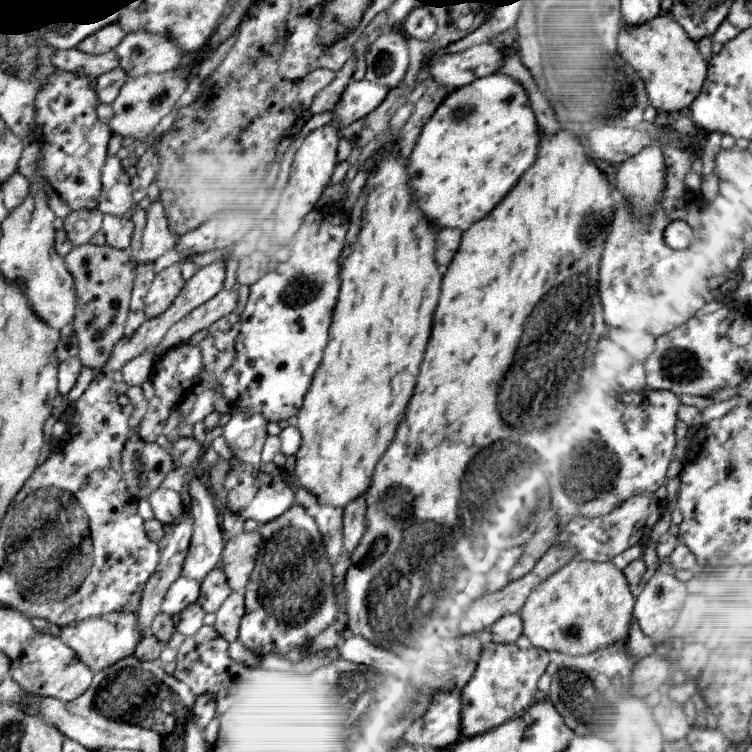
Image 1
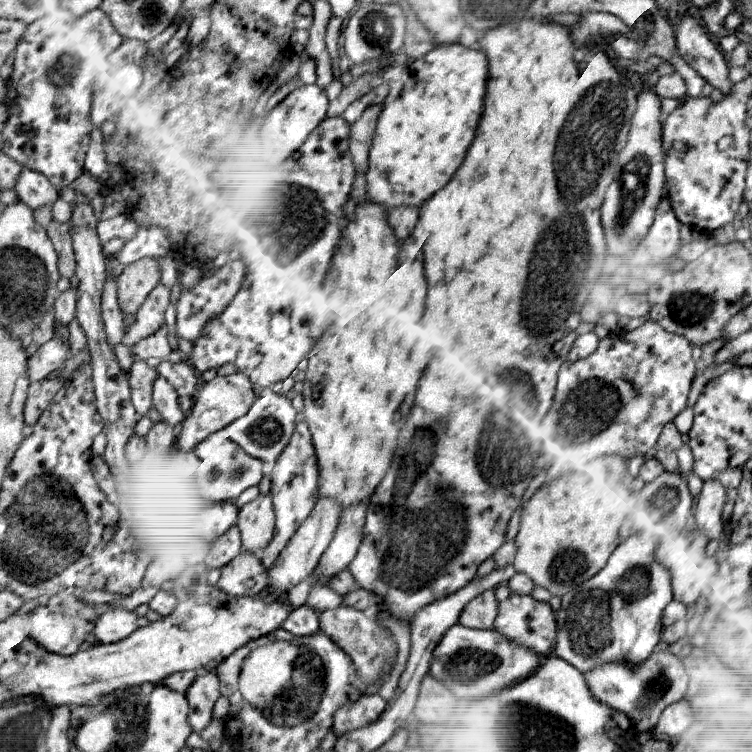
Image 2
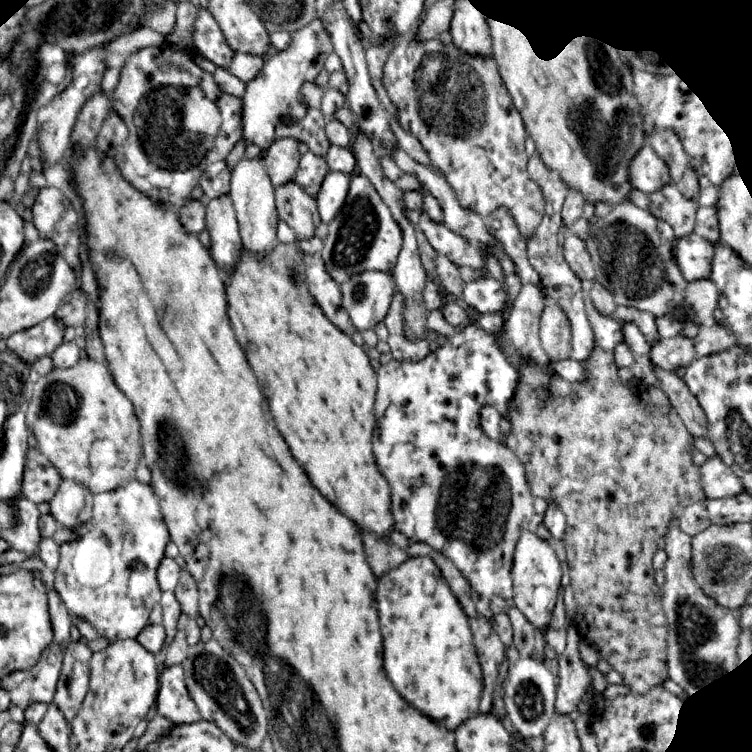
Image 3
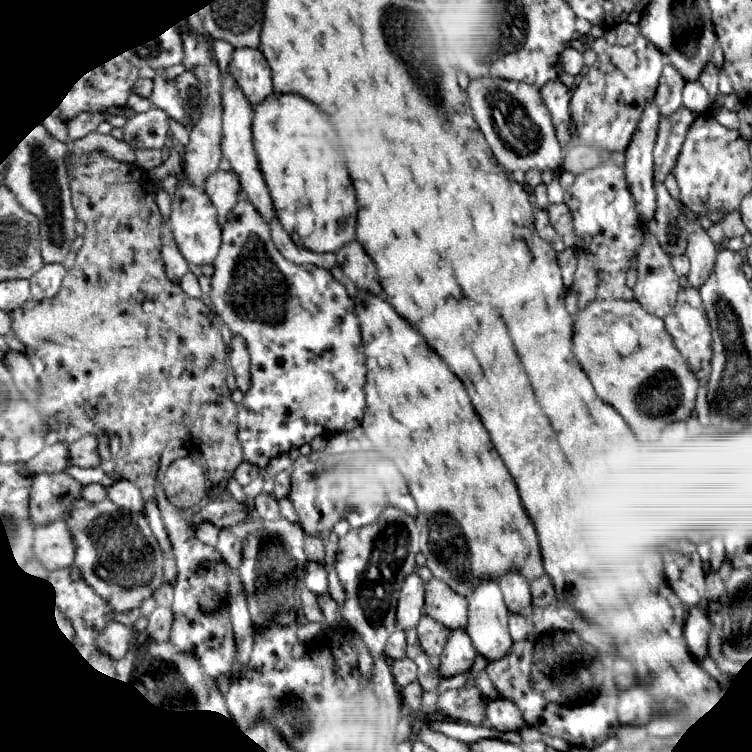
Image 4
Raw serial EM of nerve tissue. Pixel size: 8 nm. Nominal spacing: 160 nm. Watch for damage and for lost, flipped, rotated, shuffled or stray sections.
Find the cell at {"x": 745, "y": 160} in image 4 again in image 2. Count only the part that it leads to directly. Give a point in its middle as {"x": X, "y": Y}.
{"x": 744, "y": 409}

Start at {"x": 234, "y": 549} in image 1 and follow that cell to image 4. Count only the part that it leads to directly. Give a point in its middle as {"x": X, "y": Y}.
{"x": 446, "y": 603}

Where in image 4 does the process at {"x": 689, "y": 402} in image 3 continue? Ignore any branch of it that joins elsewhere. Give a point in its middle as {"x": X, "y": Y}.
{"x": 26, "y": 379}

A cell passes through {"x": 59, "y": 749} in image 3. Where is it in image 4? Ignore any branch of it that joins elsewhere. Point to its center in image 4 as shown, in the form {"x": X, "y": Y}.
{"x": 668, "y": 100}

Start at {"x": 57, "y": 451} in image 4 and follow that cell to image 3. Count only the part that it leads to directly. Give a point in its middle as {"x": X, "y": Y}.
{"x": 710, "y": 339}

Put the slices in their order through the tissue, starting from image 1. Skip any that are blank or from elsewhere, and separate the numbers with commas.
1, 2, 3, 4

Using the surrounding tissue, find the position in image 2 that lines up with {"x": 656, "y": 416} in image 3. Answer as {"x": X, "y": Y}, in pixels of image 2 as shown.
{"x": 112, "y": 166}

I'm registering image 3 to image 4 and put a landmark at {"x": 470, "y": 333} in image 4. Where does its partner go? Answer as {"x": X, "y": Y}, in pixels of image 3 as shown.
{"x": 259, "y": 468}

